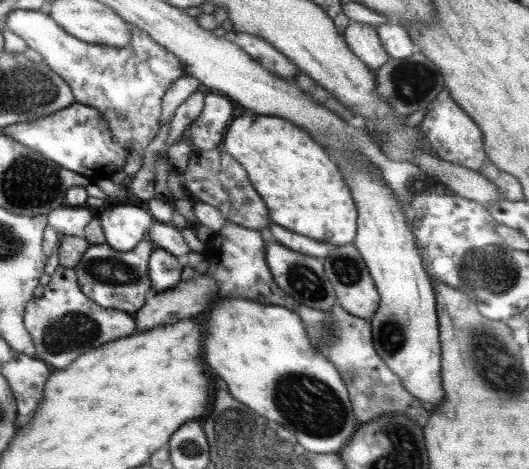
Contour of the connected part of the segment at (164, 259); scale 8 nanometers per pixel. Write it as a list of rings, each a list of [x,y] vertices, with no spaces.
[[[159,247],[153,248],[147,263],[150,293],[172,289],[181,281],[183,267],[176,258]]]

